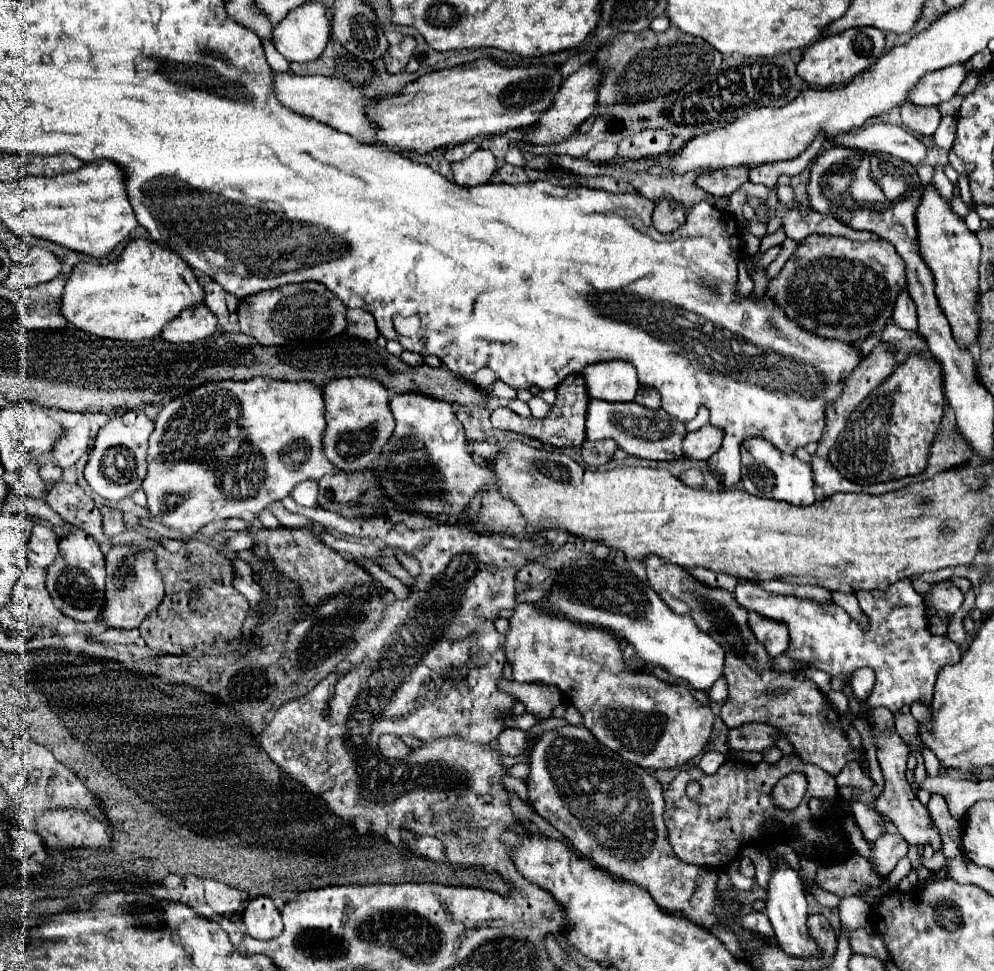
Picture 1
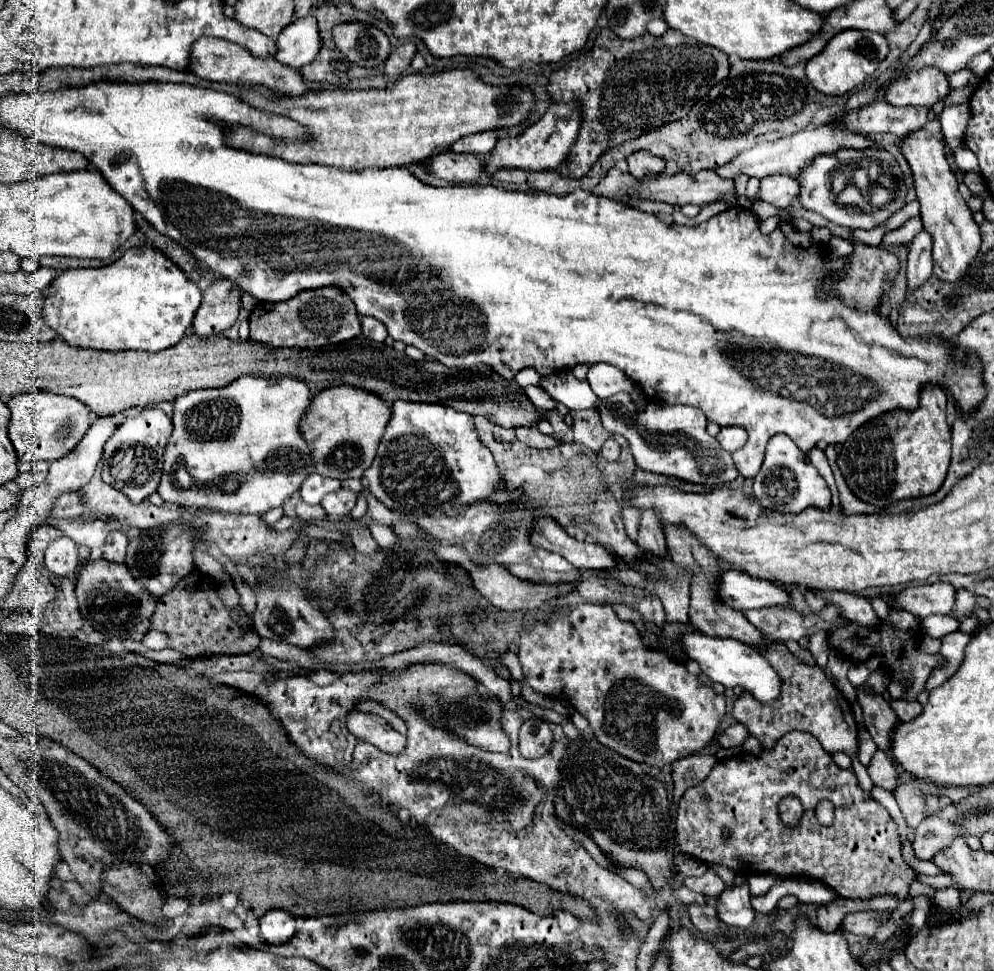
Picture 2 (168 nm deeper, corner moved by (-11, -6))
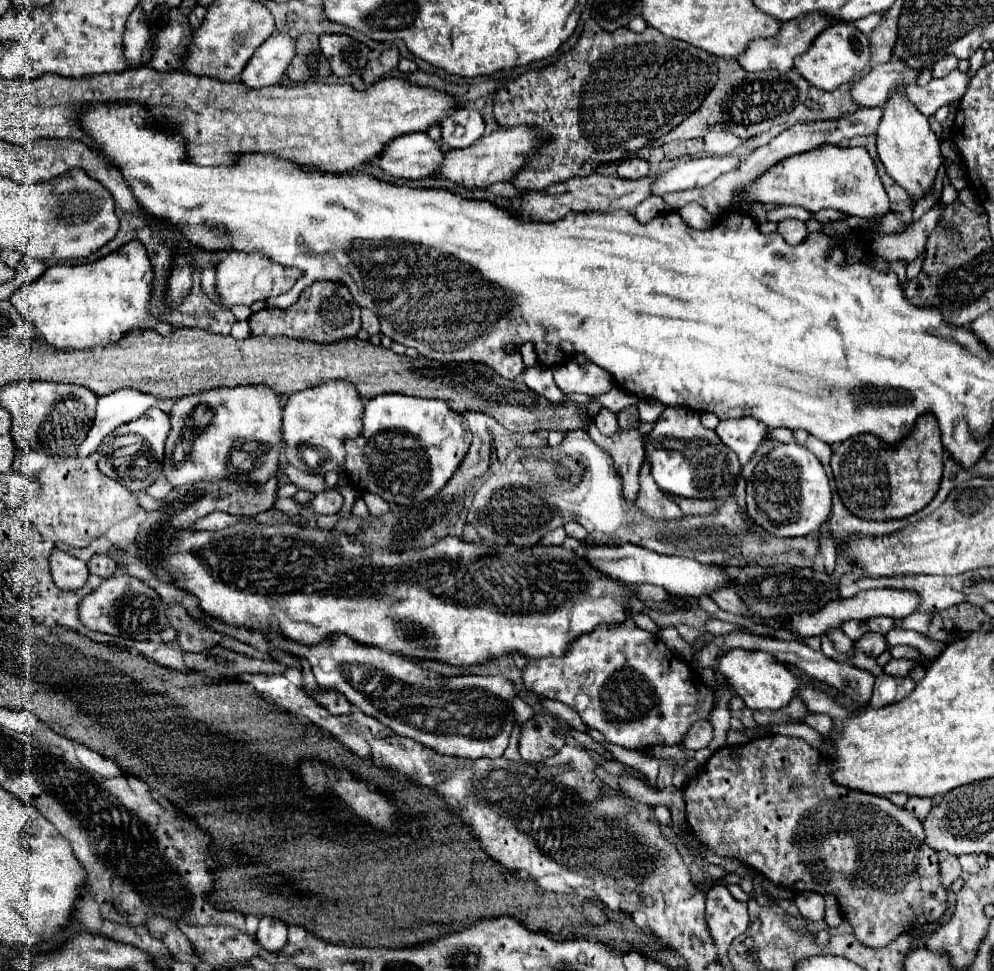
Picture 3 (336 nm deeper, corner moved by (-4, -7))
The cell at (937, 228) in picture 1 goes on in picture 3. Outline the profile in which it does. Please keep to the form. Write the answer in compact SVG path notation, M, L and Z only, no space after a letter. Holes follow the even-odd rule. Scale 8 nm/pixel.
M903 87L889 93L887 103L883 105L883 119L879 121L877 131L877 155L883 161L887 173L913 197L919 199L937 177L937 169L943 165L939 151L939 141L929 125L929 117L917 111L915 105L907 99Z

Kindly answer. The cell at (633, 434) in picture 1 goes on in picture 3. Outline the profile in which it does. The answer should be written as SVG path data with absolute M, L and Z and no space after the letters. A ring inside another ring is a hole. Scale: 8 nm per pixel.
M667 407L663 415L655 421L655 429L645 437L645 451L651 459L651 475L657 481L657 485L671 495L677 497L689 497L689 499L721 499L727 497L739 475L739 459L737 455L719 439L719 435L713 429L707 429L699 421L699 413L691 411L689 407Z

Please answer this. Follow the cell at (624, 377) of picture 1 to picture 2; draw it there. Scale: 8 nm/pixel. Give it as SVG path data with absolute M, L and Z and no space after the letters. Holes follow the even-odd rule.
M606 364L590 366L588 384L594 390L594 394L600 396L600 398L610 398L618 392L624 392L624 394L630 396L634 406L642 408L642 406L648 404L644 394L638 390L636 382L632 382L626 374L622 374L622 370L614 368L614 366L606 366Z

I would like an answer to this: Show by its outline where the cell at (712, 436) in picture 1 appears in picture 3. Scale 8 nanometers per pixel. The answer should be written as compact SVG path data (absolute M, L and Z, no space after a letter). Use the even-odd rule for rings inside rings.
M741 417L741 419L723 419L715 427L721 441L731 447L737 455L741 465L747 465L755 449L763 439L775 439L779 443L795 443L795 437L791 429L769 429L765 423L753 417Z

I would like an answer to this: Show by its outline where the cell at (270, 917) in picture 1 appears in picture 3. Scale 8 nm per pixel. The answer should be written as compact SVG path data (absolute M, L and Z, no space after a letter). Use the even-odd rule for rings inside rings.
M261 917L259 929L255 933L255 939L267 951L277 953L287 943L287 925L283 921L279 921L279 919L273 919L273 917Z

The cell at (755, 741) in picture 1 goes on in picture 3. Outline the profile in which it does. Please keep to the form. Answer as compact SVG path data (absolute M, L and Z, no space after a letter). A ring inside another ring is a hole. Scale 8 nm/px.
M699 721L699 723L693 723L689 727L689 731L685 733L683 737L683 747L685 749L701 749L701 747L707 747L713 739L713 727L709 721Z

